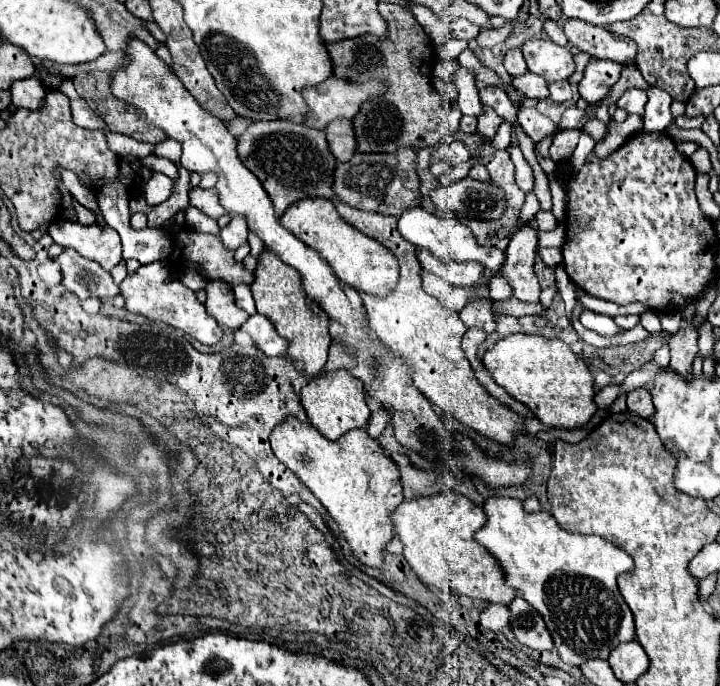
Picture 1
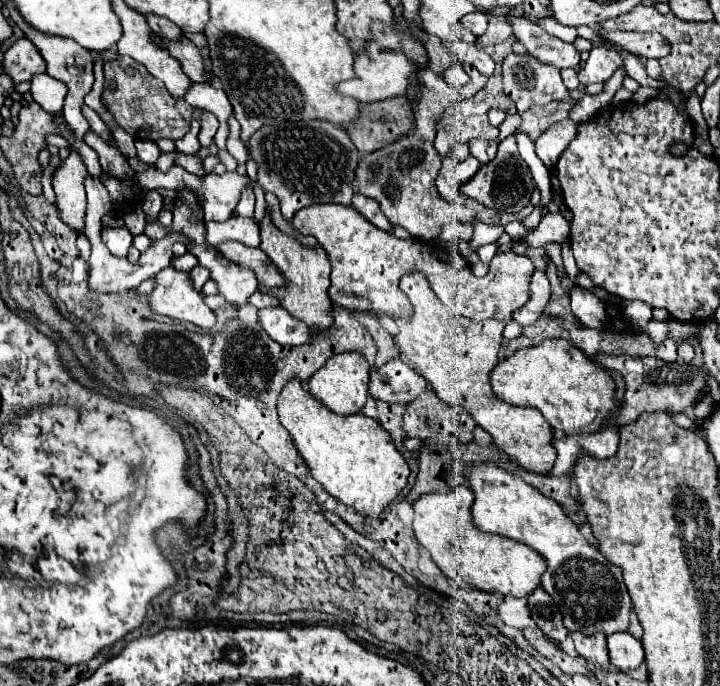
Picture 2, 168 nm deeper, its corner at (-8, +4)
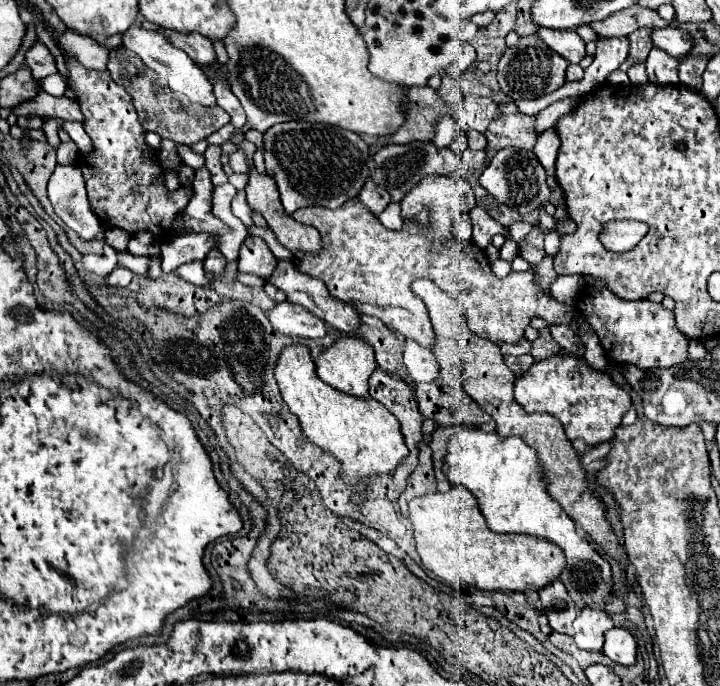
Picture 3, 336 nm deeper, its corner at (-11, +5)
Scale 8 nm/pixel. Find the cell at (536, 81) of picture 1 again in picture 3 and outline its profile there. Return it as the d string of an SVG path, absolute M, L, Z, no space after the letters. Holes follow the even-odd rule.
M536 34L524 36L518 40L516 46L506 48L500 62L498 62L498 82L500 88L506 96L510 96L512 100L532 100L532 98L540 98L544 94L554 92L556 88L560 88L566 82L566 68L568 62L552 52Z

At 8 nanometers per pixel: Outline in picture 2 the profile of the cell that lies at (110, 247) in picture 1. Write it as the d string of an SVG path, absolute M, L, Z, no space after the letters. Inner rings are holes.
M107 227L107 229L101 229L101 239L103 243L109 247L109 251L117 257L127 257L127 251L133 243L133 235L129 233L127 227Z

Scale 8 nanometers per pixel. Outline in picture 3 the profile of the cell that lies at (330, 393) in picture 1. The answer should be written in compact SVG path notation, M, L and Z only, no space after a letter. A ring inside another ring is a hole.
M342 336L332 346L322 350L316 358L318 376L332 388L352 396L368 396L368 378L374 372L374 368L376 368L376 360L370 344L366 344L362 338L356 336Z

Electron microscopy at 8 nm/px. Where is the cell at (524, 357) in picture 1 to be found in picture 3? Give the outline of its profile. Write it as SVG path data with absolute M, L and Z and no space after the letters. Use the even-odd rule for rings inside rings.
M566 354L534 362L514 386L514 398L526 412L546 412L556 416L570 440L584 440L590 446L610 442L622 416L632 408L630 396L612 382L606 372L592 370L584 358Z

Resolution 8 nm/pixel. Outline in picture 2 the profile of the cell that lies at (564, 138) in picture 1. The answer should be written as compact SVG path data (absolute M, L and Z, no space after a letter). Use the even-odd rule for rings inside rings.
M571 119L559 121L555 125L551 125L537 141L535 141L535 153L541 157L541 161L551 169L559 155L567 149L569 141L573 141L573 137L577 135L577 123L573 123Z

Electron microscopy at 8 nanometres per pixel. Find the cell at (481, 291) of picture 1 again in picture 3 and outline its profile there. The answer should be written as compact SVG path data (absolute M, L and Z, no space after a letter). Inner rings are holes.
M426 176L402 200L404 220L412 220L416 212L430 208L432 224L424 228L420 228L420 224L404 224L402 230L388 230L358 198L344 202L336 210L322 206L300 208L294 212L294 220L314 226L320 232L322 250L316 255L298 253L296 268L312 278L320 278L332 296L352 304L362 316L380 318L390 330L424 348L432 348L436 340L428 313L423 311L419 298L409 289L418 278L428 278L448 292L460 304L468 328L494 344L516 344L536 316L544 318L549 325L570 324L574 306L544 298L532 270L512 270L500 280L494 276L482 248L474 246L472 241L460 242L452 236L452 214L468 212L474 206L474 196L464 196L464 176Z

